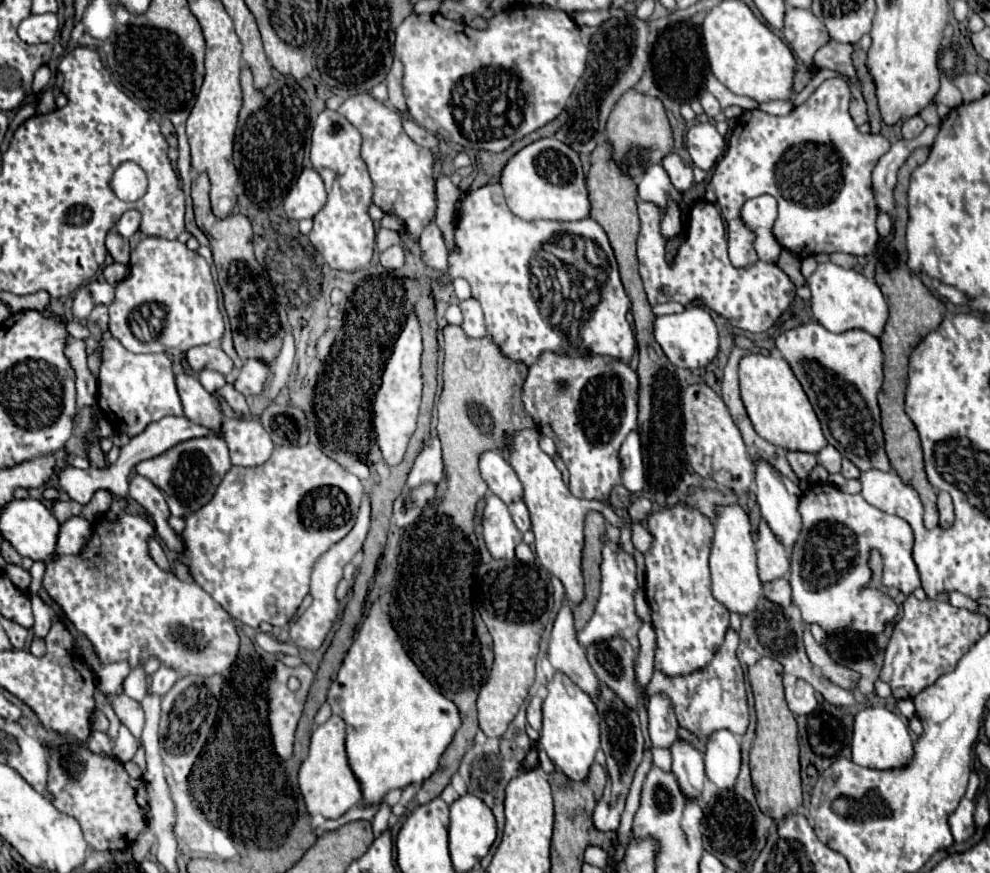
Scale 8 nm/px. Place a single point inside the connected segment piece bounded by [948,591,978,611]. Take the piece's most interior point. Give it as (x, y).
(957, 599)

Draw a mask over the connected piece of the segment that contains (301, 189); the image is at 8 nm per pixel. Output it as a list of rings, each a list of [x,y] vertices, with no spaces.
[[[304,169],[284,199],[288,219],[312,219],[326,205],[326,191],[314,169]]]

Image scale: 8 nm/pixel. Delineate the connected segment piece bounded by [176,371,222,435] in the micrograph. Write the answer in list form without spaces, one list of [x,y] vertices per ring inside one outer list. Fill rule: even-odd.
[[[180,371],[176,373],[176,387],[184,405],[184,415],[220,435],[222,411],[218,409],[218,401],[200,385],[200,381],[194,375]]]

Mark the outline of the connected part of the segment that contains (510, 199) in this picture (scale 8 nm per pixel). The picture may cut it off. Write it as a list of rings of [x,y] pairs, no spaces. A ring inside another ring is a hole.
[[[556,137],[538,139],[520,149],[504,165],[500,185],[504,189],[510,211],[524,221],[536,221],[536,219],[576,221],[588,217],[590,213],[590,201],[578,153],[572,151],[562,141],[558,141]]]

